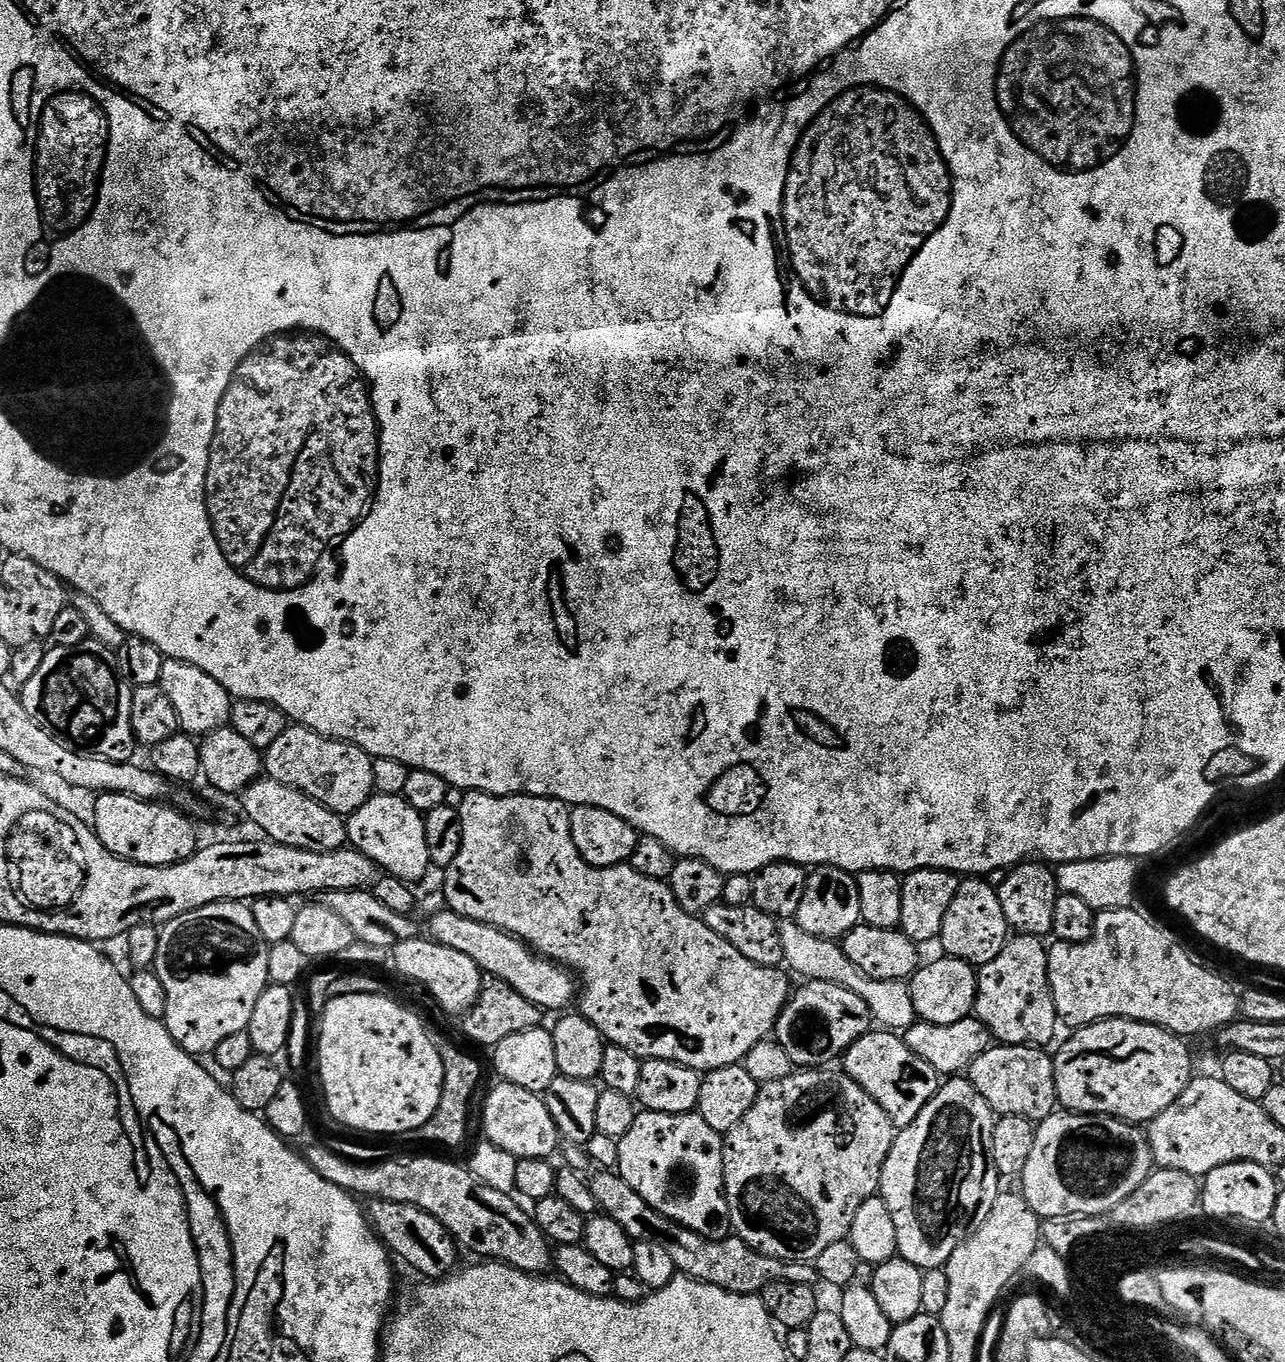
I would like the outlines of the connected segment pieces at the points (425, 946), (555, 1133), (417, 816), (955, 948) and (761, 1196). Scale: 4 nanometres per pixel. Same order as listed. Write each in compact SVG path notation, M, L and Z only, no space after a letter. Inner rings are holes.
M417 938L402 942L397 948L391 949L390 956L396 963L397 970L406 979L421 984L436 999L436 1004L442 1011L460 1018L472 1009L472 1003L480 993L482 973L473 960L466 958L466 954L450 950L450 946L437 944L431 938Z
M497 1083L497 1088L492 1088L488 1092L488 1097L484 1100L484 1136L487 1143L498 1146L498 1150L506 1150L517 1161L526 1158L538 1158L546 1160L555 1157L562 1144L562 1137L554 1118L550 1118L550 1110L546 1110L543 1095L522 1090L522 1086L513 1084Z
M372 795L357 812L347 817L348 844L370 858L377 869L383 870L387 875L396 876L405 882L415 882L427 874L428 868L432 864L430 850L426 850L426 826L424 816L414 806L405 802L403 796L382 796Z
M984 878L961 879L958 894L954 894L950 910L946 910L946 922L942 922L938 944L948 951L945 953L953 960L965 960L973 966L994 962L994 958L998 958L998 954L1002 954L1008 945L1010 929L1006 914L1002 914L1002 902L996 888L988 883Z
M794 1070L789 1076L782 1078L782 1082L770 1082L763 1085L759 1098L754 1102L754 1106L750 1106L746 1118L742 1118L742 1122L738 1122L738 1126L731 1128L723 1137L724 1196L728 1200L732 1232L746 1241L754 1251L761 1252L764 1256L789 1260L792 1264L815 1262L818 1254L822 1254L822 1250L826 1250L833 1242L849 1239L854 1222L852 1210L855 1210L863 1200L877 1195L882 1166L890 1154L893 1139L894 1129L890 1118L882 1110L882 1106L878 1106L878 1102L874 1102L874 1098L870 1098L870 1094L866 1094L866 1090L862 1090L862 1086L858 1086L858 1082L844 1075L843 1071Z

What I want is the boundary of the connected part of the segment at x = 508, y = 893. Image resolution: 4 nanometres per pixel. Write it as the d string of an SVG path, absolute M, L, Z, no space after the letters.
M465 791L460 808L462 822L462 846L458 850L458 858L450 862L450 866L443 873L444 900L449 909L466 918L474 918L478 922L486 922L495 928L501 928L511 936L523 940L533 952L540 953L555 964L562 964L578 977L578 1008L579 1015L594 1022L608 1044L622 1046L622 1050L630 1050L630 1054L645 1060L669 1060L681 1064L695 1072L707 1074L725 1068L731 1064L740 1064L758 1046L760 1040L769 1039L776 1027L776 1020L780 1011L786 1006L790 995L788 980L783 976L780 968L767 968L750 962L750 958L738 954L726 938L714 934L710 926L706 926L700 916L691 916L674 898L667 883L654 878L646 878L646 874L638 874L631 863L615 864L609 868L595 868L590 866L578 854L578 846L574 846L574 834L570 834L570 814L572 808L560 800L549 796L495 796L485 792Z

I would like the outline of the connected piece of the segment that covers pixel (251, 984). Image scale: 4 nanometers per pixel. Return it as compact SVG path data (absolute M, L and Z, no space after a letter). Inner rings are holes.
M223 900L190 910L160 928L154 970L158 978L162 978L162 986L166 986L166 1014L162 1023L183 1052L197 1058L207 1057L218 1042L247 1029L250 1014L254 1014L258 998L262 998L270 983L269 947L258 930L258 922L254 922L251 907L235 900Z

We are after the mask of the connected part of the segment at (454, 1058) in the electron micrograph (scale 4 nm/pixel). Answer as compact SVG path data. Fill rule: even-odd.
M444 1032L431 1033L434 1046L442 1058L444 1081L442 1082L442 1098L438 1098L438 1110L415 1132L415 1139L424 1144L441 1144L444 1148L456 1148L468 1136L468 1119L472 1116L472 1099L476 1096L476 1087L484 1076L484 1068L468 1052L463 1052Z

